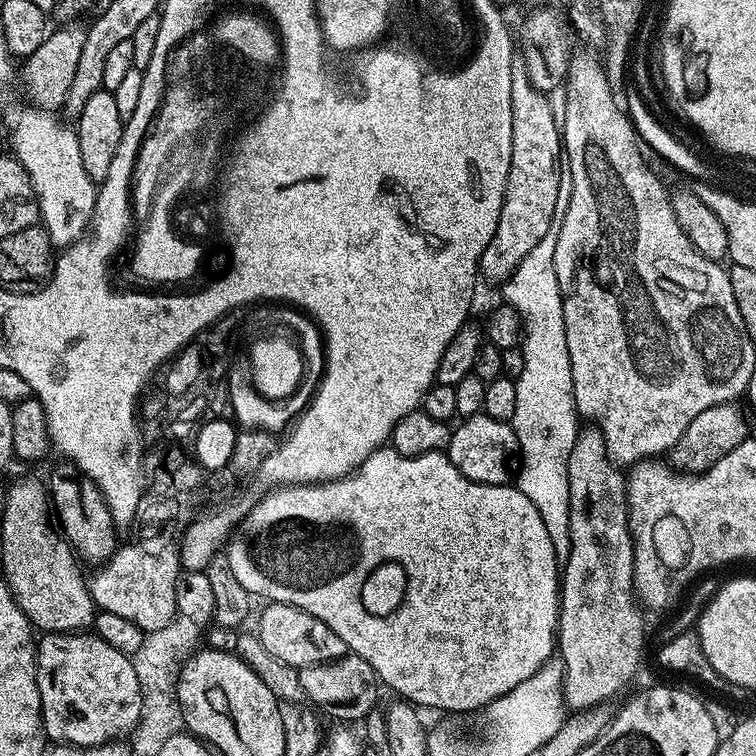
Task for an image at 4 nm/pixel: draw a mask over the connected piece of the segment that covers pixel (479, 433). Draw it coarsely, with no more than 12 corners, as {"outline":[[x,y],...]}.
{"outline":[[461,419],[446,449],[479,484],[512,484],[520,447],[511,423]]}

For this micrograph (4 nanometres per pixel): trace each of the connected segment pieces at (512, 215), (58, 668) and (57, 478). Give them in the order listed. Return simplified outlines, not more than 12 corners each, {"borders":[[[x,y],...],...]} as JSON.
{"borders":[[[512,53],[512,153],[479,275],[496,286],[556,215],[562,128]],[[97,634],[36,645],[44,735],[98,748],[139,725],[130,656]],[[79,465],[46,475],[63,539],[92,562],[116,553],[102,490]]]}

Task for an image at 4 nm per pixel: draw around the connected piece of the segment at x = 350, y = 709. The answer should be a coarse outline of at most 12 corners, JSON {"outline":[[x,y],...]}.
{"outline":[[351,654],[299,669],[299,691],[336,722],[363,721],[382,685]]}

